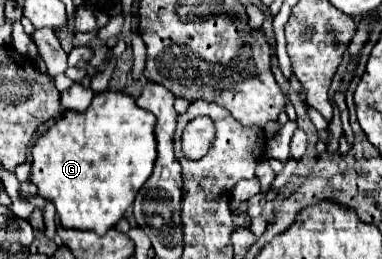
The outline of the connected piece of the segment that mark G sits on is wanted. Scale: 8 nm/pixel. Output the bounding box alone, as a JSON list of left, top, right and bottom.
[31,91,155,235]

